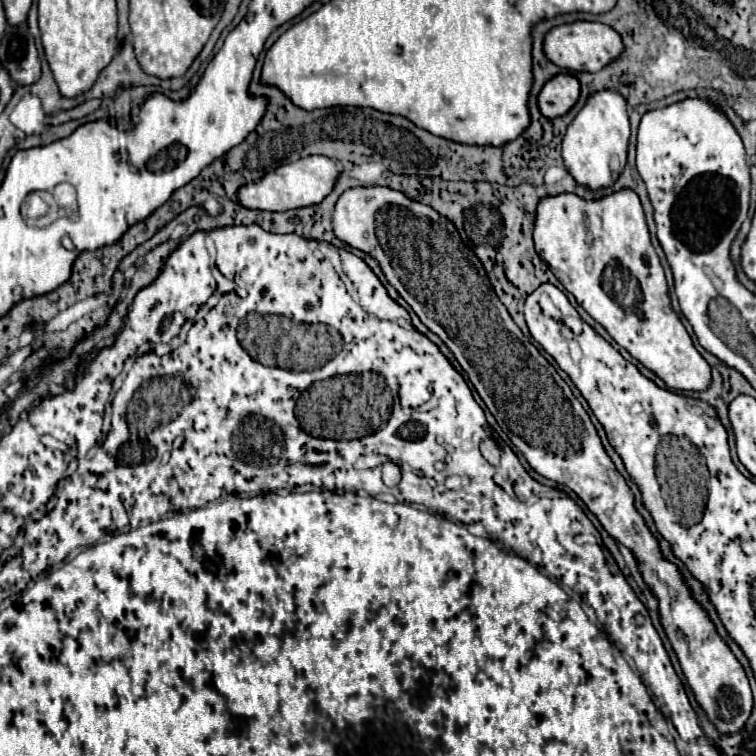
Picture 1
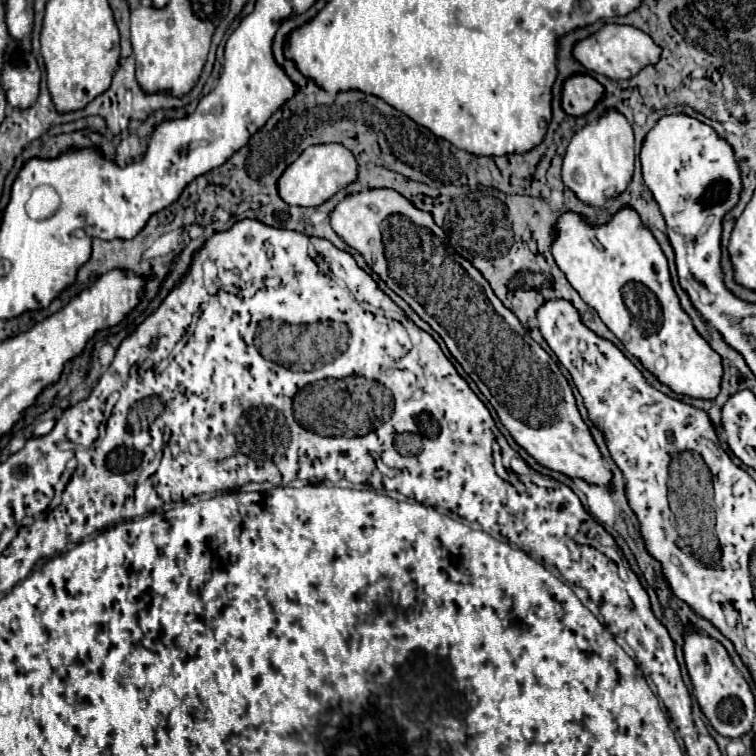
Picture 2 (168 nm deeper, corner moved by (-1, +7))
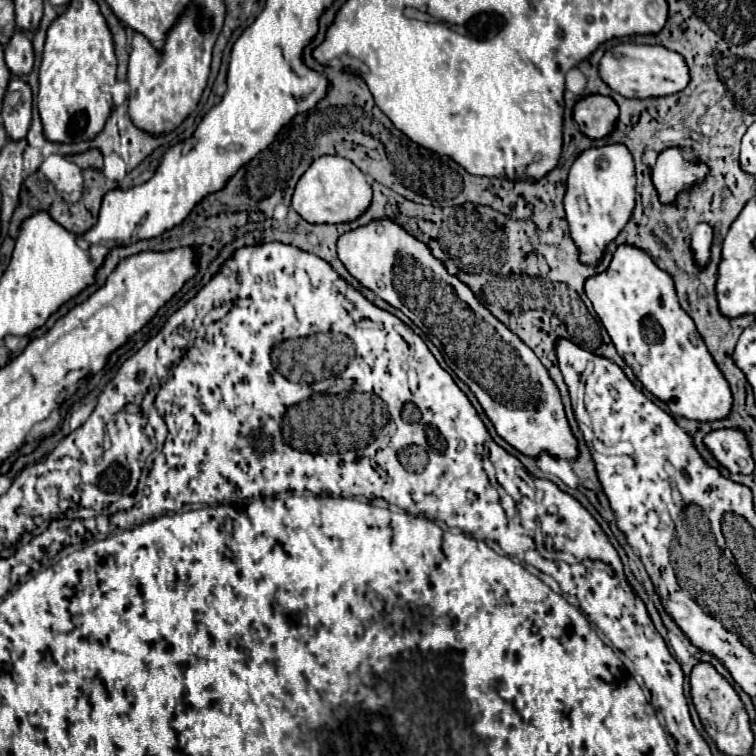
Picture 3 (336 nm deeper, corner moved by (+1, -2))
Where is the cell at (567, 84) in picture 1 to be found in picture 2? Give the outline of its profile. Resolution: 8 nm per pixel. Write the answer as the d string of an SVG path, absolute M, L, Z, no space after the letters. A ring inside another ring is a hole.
M572 74L562 84L562 110L570 116L582 116L594 108L602 96L602 86L588 74Z

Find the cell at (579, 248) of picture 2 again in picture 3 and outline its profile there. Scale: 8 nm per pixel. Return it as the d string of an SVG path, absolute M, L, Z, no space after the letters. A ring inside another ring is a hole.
M620 245L608 271L598 273L596 277L590 277L586 281L586 293L620 357L640 379L642 387L656 399L664 401L674 415L694 421L718 421L730 415L734 399L732 391L728 389L728 381L724 381L724 375L720 373L720 369L716 369L716 363L712 361L712 355L708 353L694 321L680 307L672 277L658 269L648 253L632 245Z

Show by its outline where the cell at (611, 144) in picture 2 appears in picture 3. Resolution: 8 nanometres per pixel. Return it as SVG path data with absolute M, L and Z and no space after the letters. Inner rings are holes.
M606 145L584 151L572 165L566 185L566 219L570 237L578 247L580 263L596 267L606 247L618 237L634 211L634 161L624 145Z

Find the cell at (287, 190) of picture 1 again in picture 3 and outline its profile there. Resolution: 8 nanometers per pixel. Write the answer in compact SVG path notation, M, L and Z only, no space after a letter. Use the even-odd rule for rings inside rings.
M320 157L316 159L304 177L300 177L294 197L292 197L292 209L308 223L352 223L358 217L366 213L372 201L372 187L366 179L366 175L348 159L344 157Z

